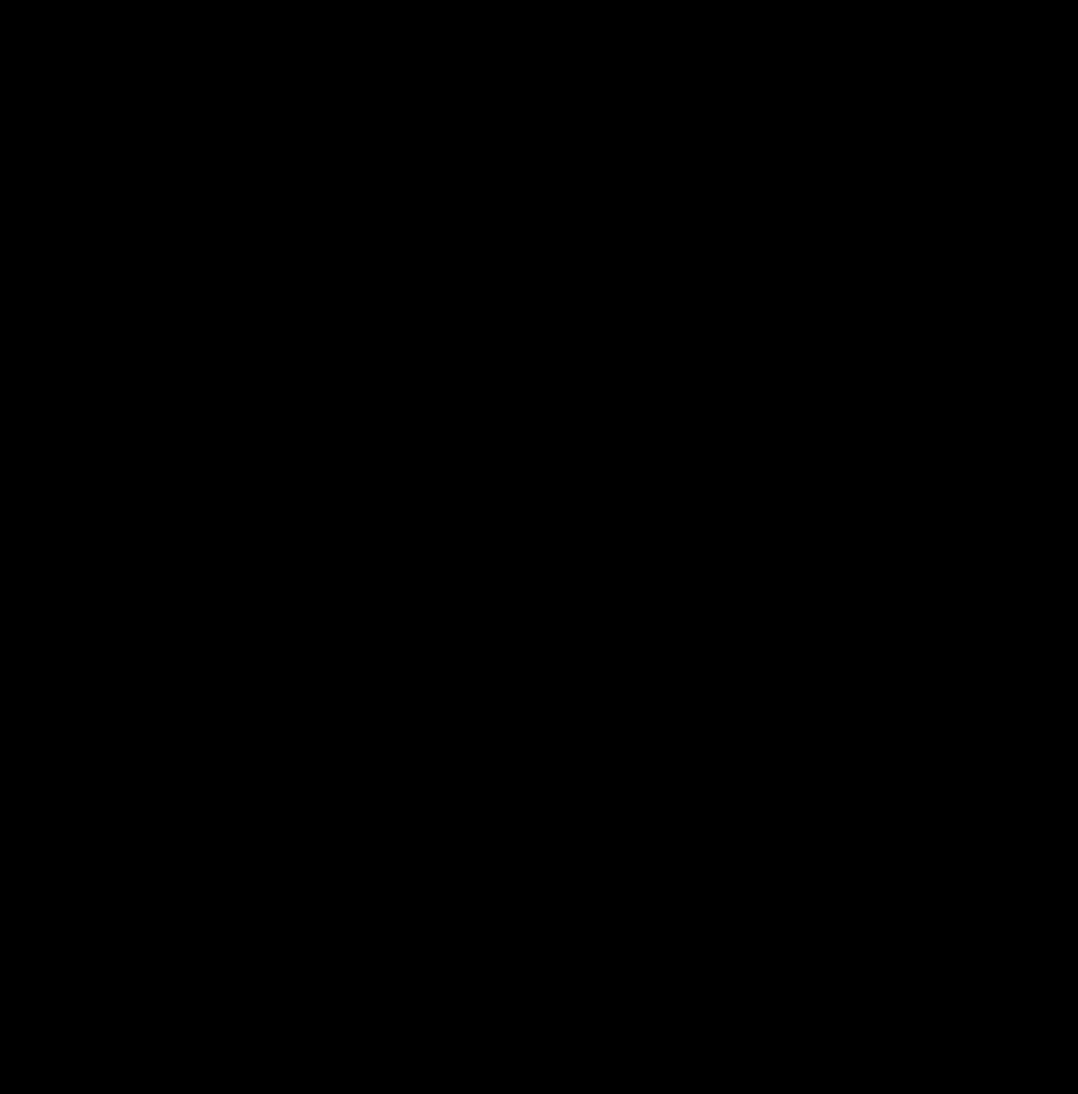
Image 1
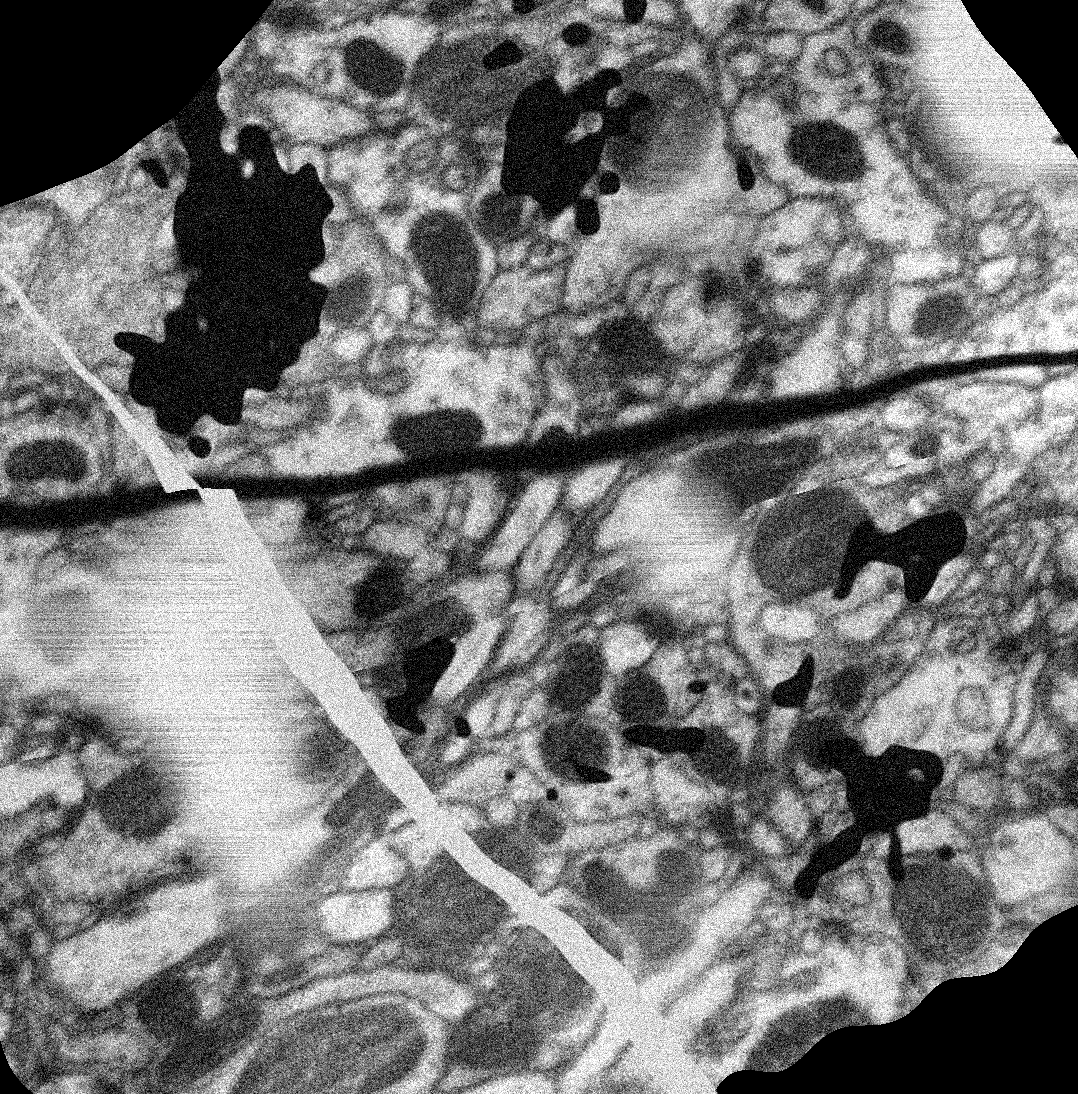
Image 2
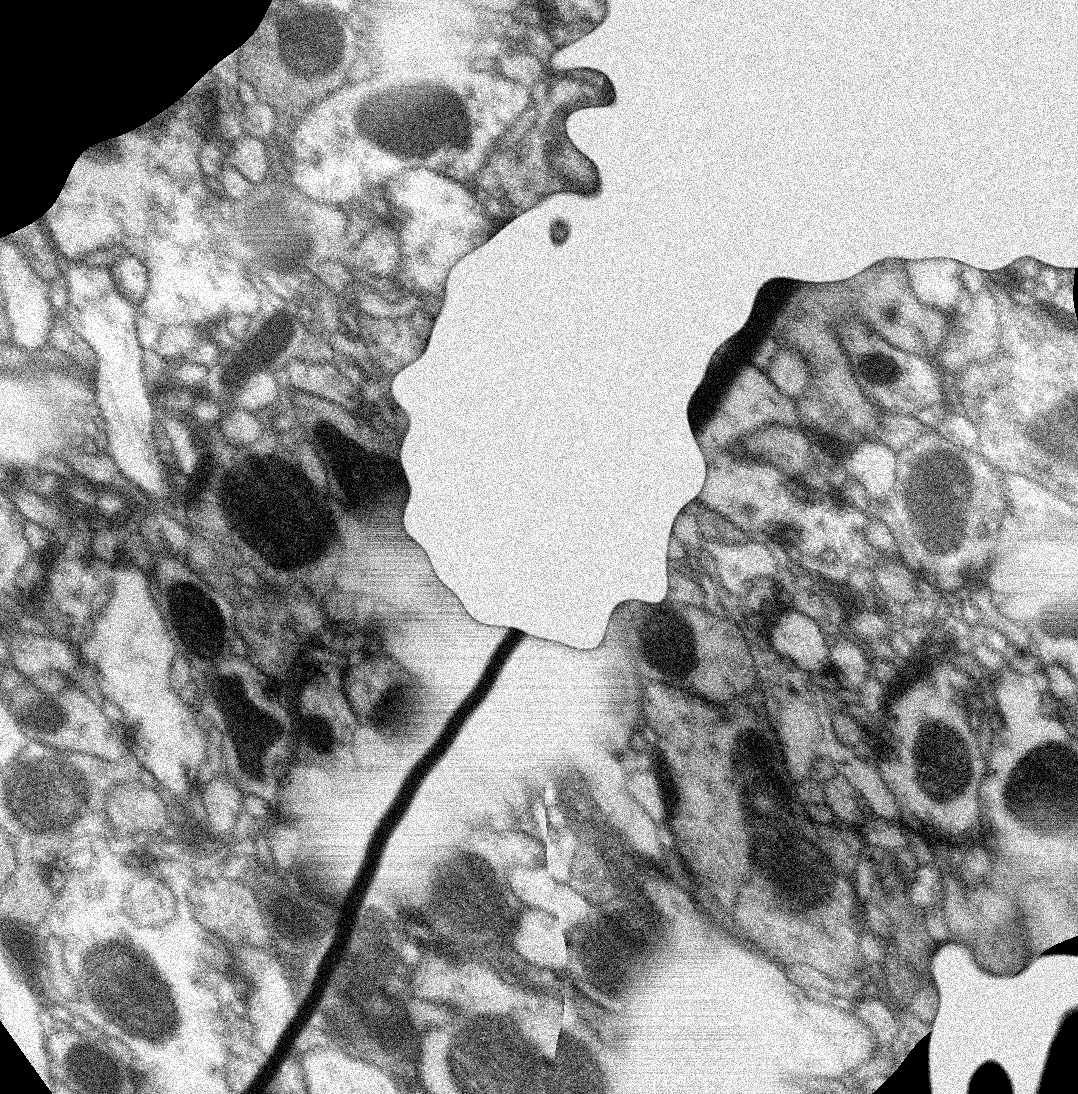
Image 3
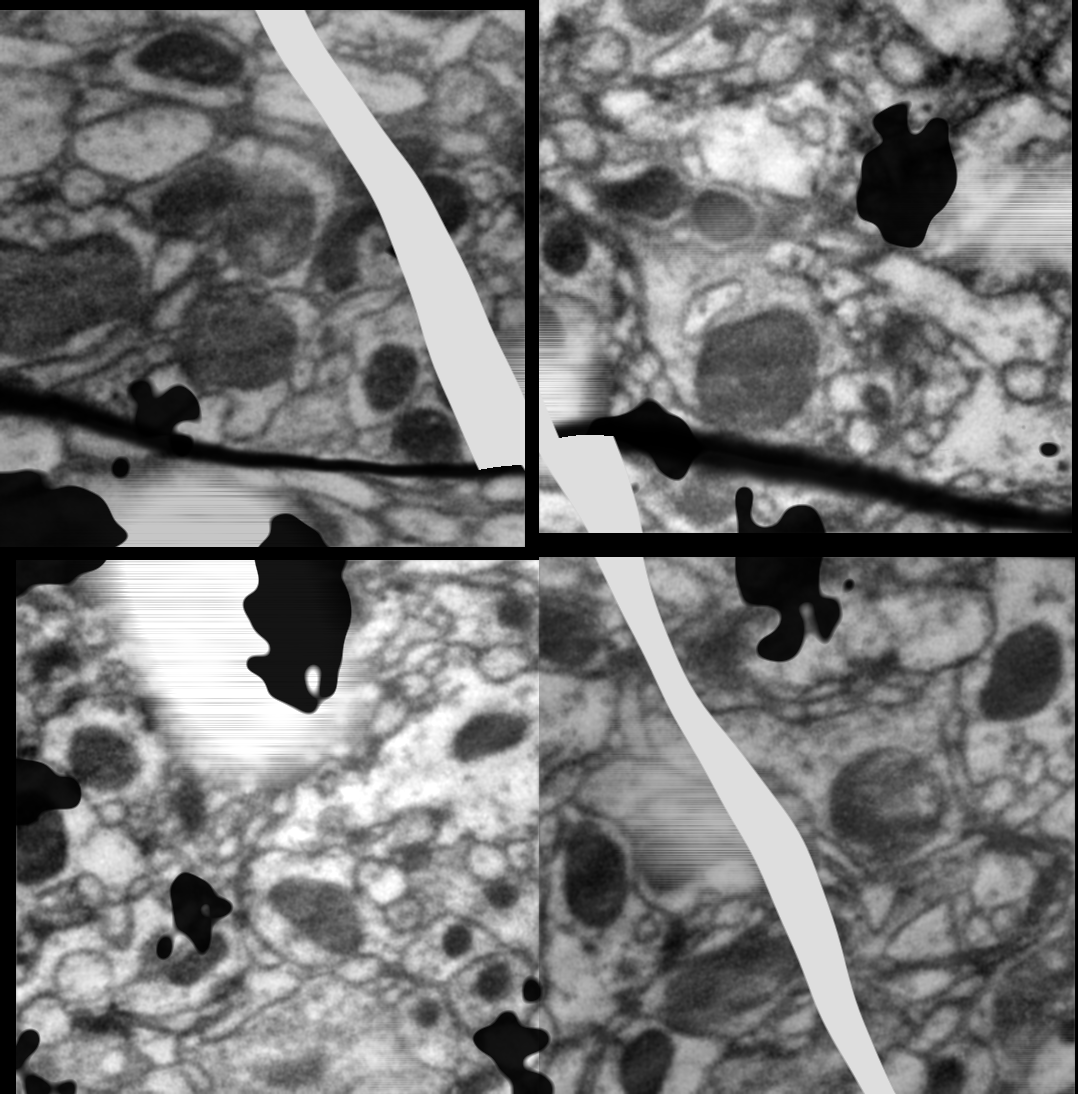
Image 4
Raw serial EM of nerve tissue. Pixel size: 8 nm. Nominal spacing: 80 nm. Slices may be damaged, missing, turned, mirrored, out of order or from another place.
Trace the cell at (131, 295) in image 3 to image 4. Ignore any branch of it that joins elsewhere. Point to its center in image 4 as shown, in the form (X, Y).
(1026, 382)

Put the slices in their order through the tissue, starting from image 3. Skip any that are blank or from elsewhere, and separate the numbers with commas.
3, 4, 2

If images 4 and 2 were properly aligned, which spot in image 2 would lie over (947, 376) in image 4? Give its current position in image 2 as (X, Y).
(999, 411)

